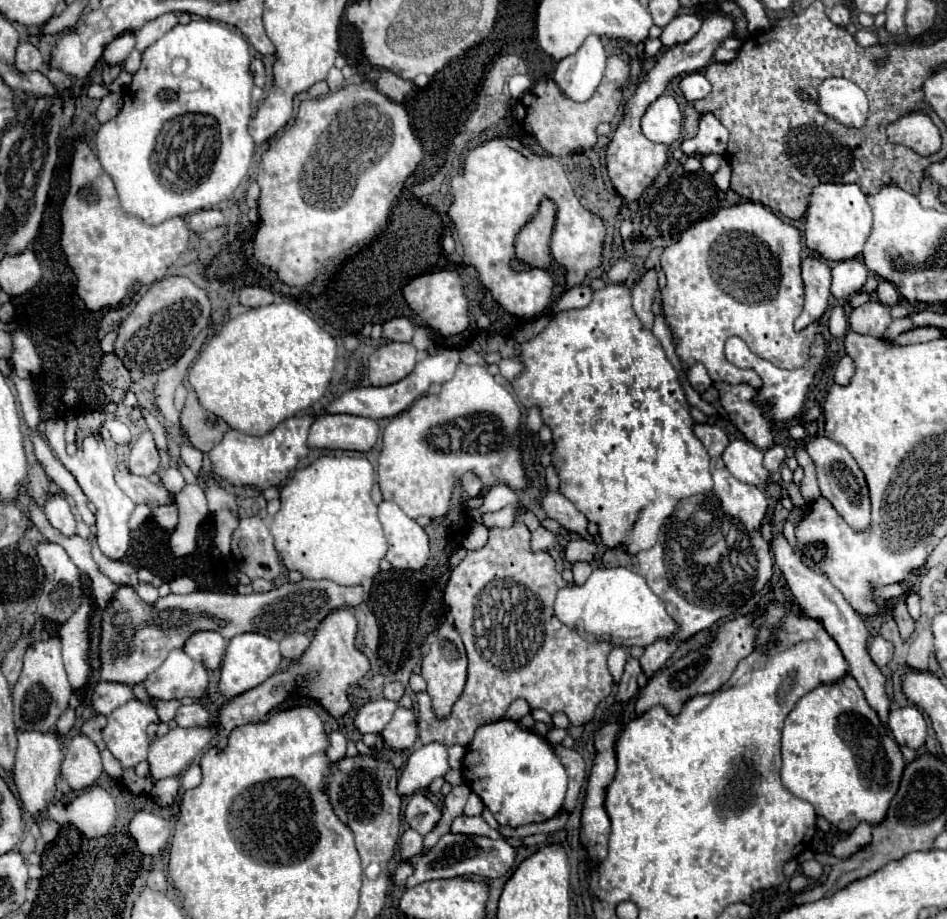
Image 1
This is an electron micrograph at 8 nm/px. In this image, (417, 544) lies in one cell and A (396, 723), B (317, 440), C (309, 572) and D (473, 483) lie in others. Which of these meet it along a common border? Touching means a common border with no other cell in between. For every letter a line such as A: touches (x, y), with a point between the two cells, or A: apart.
A: apart
B: apart
C: touches (383, 530)
D: apart

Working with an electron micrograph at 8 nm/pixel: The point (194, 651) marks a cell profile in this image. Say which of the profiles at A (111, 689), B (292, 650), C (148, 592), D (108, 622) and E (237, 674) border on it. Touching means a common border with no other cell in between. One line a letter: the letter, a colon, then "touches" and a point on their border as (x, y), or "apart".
A: apart
B: apart
C: apart
D: touches (205, 630)
E: touches (223, 655)

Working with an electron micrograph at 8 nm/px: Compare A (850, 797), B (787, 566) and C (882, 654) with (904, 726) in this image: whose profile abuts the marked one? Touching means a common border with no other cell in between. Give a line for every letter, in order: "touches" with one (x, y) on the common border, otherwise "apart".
A: touches (893, 737)
B: touches (888, 718)
C: apart

